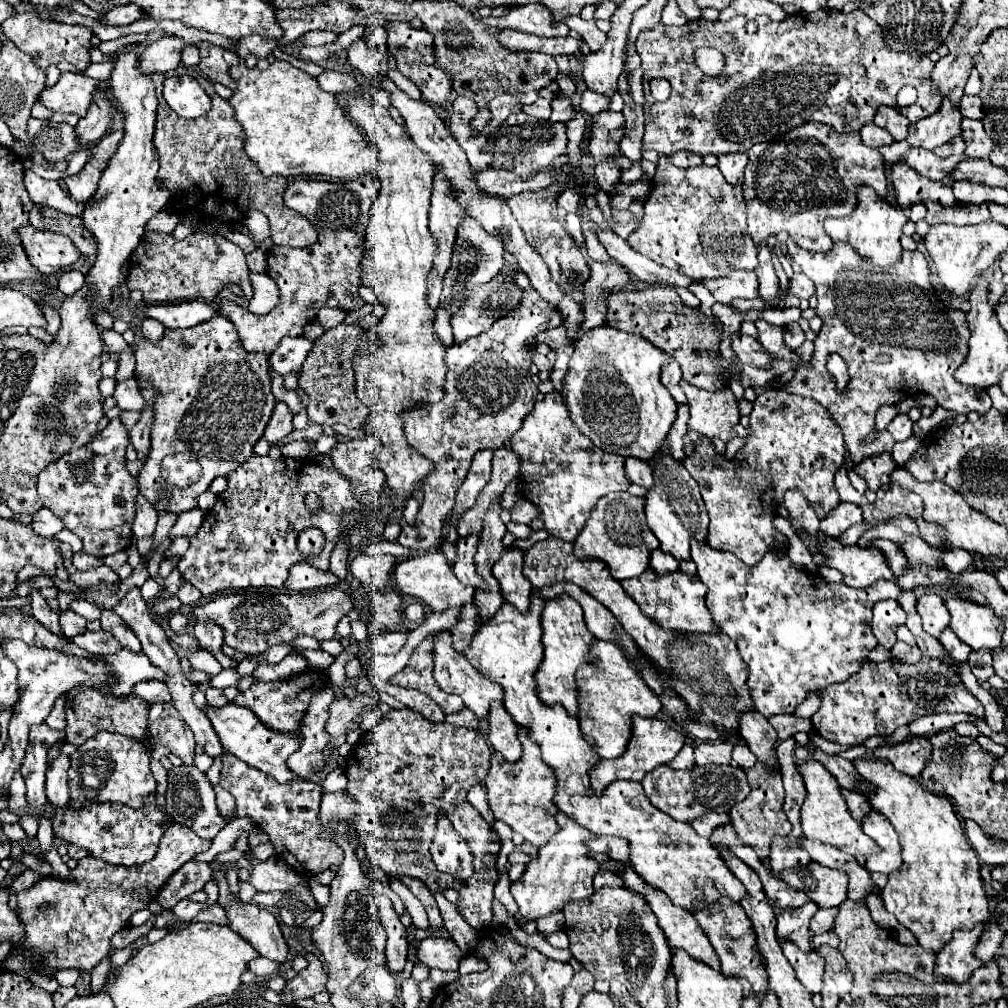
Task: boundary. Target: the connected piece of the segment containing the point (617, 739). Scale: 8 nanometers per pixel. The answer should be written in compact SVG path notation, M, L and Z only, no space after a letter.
M596 641L594 655L599 659L598 665L583 665L576 672L580 709L579 727L584 739L594 745L600 759L616 759L624 755L626 745L632 737L630 735L632 715L658 717L662 703L614 643Z

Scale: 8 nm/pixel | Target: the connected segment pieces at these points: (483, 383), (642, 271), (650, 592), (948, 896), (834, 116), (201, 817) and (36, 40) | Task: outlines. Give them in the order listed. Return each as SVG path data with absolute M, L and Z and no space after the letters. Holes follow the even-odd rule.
M528 287L518 307L496 319L488 331L448 347L446 397L436 405L406 413L408 443L426 457L466 457L466 473L476 451L504 447L532 413L538 399L538 387L530 379L530 351L534 351L534 339L538 333L560 325L562 317L556 305L542 299L534 287Z
M596 225L594 231L596 231L598 241L608 251L608 255L614 257L632 277L636 277L640 281L648 281L648 283L664 283L670 287L688 287L694 281L694 279L686 277L684 273L674 273L674 271L650 261L648 257L642 257L622 237L612 233L610 229L602 229L600 225Z
M646 569L646 573L622 581L622 587L638 603L642 613L646 613L652 621L656 621L664 629L676 629L686 633L714 633L714 631L720 633L704 603L706 587L696 577L688 577L682 571L670 573L670 577L654 577L654 573Z
M858 759L854 761L854 767L858 769L858 773L862 773L862 777L868 777L868 781L874 781L874 785L878 785L878 793L874 793L874 797L868 797L868 801L872 809L878 809L890 819L900 839L902 867L888 875L888 883L882 889L882 901L886 911L892 913L900 925L914 933L918 945L934 953L938 953L946 945L946 941L950 941L952 931L974 929L978 923L986 923L992 913L988 907L986 891L982 887L978 855L974 853L968 837L964 835L962 823L954 813L952 803L946 797L936 797L934 793L926 791L914 777L896 771L886 761Z
M822 9L814 13L798 11L784 21L758 17L756 35L748 35L744 25L746 17L738 15L726 23L696 19L682 27L656 25L638 35L636 51L642 57L644 81L648 83L650 79L662 77L672 85L672 93L664 103L656 103L650 91L646 91L642 149L656 151L660 155L674 155L682 149L696 155L744 153L752 147L752 143L780 137L794 127L800 127L802 121L820 121L832 125L838 133L860 131L862 125L874 119L878 107L896 107L896 95L904 85L912 85L918 91L918 101L910 107L902 107L902 115L908 117L910 123L930 117L940 109L942 99L938 99L938 93L932 91L930 71L934 69L934 63L928 59L928 55L888 51L882 41L882 33L878 33L878 25L874 25L874 21L870 21L870 17L866 17L862 11L852 11L848 15L836 9ZM702 45L716 47L726 57L726 69L716 79L706 77L694 63L694 49Z
M182 765L182 767L174 767L168 773L168 791L166 791L166 813L170 813L170 817L180 823L190 827L198 837L202 839L214 839L218 835L218 831L228 823L216 807L214 801L214 789L210 785L210 781L206 779L206 775L202 771L198 771L194 765Z
M22 13L16 15L12 19L6 19L2 23L2 33L6 35L6 39L10 39L20 51L24 51L26 55L30 55L34 59L34 63L42 65L42 69L48 69L48 65L52 63L60 63L60 61L68 61L72 63L76 69L86 69L90 65L90 37L92 31L84 25L66 25L66 23L50 23L50 21L42 21L36 17L36 13Z

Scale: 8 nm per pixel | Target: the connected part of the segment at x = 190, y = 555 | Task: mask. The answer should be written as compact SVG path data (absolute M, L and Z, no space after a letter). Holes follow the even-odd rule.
M254 455L246 465L238 467L234 473L228 473L228 489L218 495L216 505L212 507L210 513L206 513L202 527L198 533L190 539L190 549L178 563L178 571L186 581L190 581L202 595L212 595L212 593L222 593L222 591L236 591L236 589L246 589L246 587L284 587L286 575L290 565L302 563L306 555L298 551L298 533L308 529L308 527L318 527L324 535L324 547L318 555L310 557L310 565L326 571L328 569L328 559L330 551L334 549L334 539L340 535L342 525L340 525L340 515L348 509L360 509L360 511L370 511L362 509L358 501L354 501L350 483L338 473L338 469L328 471L322 469L316 461L308 459L270 459ZM316 493L320 497L320 511L312 513L306 509L306 495Z

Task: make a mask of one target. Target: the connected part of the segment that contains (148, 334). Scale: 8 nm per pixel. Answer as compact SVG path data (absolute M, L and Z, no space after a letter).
M146 319L144 323L142 323L142 337L146 337L148 341L160 341L162 339L162 335L164 335L164 327L162 327L162 323L158 323L158 321L154 321L154 319Z

